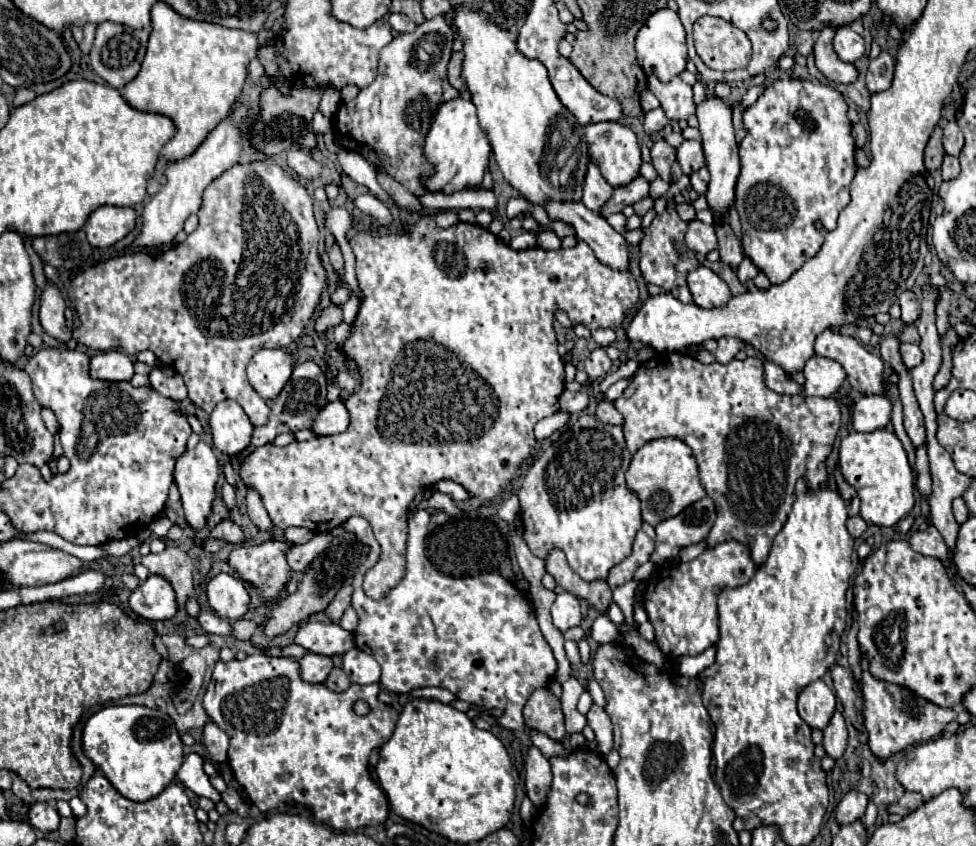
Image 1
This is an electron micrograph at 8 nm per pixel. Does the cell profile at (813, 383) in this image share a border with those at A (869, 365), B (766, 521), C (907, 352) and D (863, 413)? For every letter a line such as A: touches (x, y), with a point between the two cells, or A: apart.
A: touches (836, 362)
B: touches (818, 397)
C: apart
D: apart

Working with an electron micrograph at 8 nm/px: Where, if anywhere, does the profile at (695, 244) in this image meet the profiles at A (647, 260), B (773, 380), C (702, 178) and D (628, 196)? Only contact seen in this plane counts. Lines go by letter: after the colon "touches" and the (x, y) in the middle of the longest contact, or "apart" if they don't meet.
A: touches (687, 245)
B: apart
C: apart
D: apart

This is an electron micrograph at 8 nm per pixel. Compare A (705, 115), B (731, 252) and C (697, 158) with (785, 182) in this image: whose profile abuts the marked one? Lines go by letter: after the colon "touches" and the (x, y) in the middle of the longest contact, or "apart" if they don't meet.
A: touches (738, 175)
B: touches (742, 249)
C: apart

